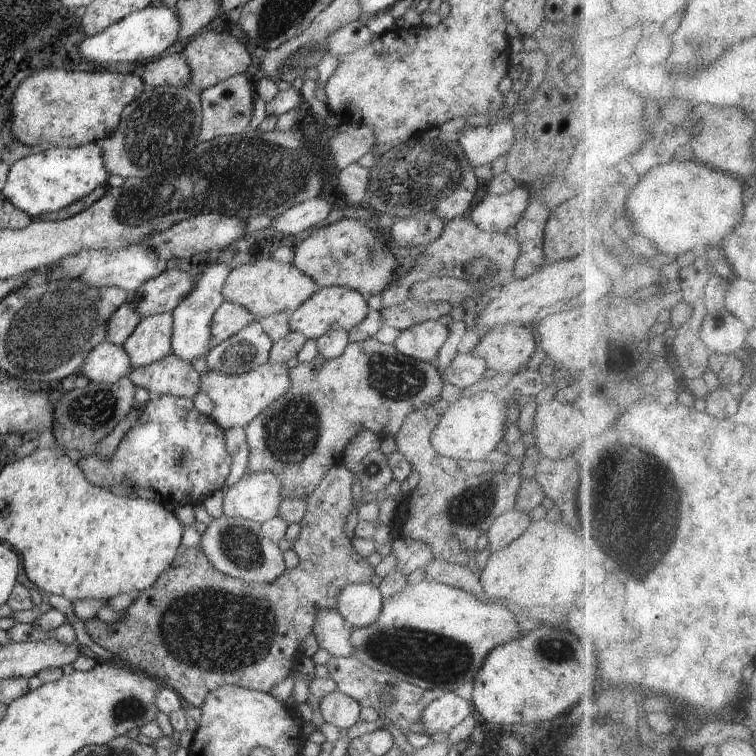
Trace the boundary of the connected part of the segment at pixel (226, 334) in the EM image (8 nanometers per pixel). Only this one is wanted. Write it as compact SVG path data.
M225 300L212 317L209 348L218 346L252 321L256 321L256 318L250 311Z

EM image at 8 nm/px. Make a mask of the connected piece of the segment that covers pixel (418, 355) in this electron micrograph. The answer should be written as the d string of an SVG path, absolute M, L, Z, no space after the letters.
M423 321L401 331L393 342L400 353L414 360L432 362L448 338L448 327L438 321Z

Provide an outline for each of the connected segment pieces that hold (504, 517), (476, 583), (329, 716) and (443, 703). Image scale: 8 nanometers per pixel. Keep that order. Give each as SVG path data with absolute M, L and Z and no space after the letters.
M516 509L503 512L496 520L490 525L486 535L488 536L487 546L490 552L497 550L504 550L512 541L515 541L521 534L526 532L526 529L532 524L531 514L521 513Z
M434 560L424 570L426 579L462 589L482 602L492 602L482 589L479 575L468 565Z
M336 690L319 702L320 714L326 723L336 728L350 728L360 720L361 706L348 695Z
M441 692L424 710L421 722L428 736L436 732L450 732L470 715L470 701L454 692Z

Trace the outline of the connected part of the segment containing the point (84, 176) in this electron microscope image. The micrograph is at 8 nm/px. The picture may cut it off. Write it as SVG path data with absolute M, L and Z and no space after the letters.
M97 143L79 147L52 147L22 157L11 164L2 194L18 209L32 216L56 212L84 198L97 188L108 186L102 149Z

